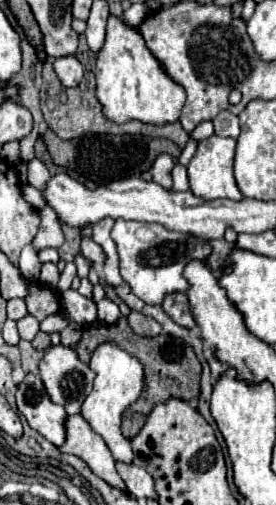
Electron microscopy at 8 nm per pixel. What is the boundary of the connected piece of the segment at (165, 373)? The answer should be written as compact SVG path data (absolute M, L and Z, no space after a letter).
M120 317L114 325L102 325L100 329L84 327L82 341L80 341L78 347L98 347L104 341L110 341L110 343L126 349L128 353L136 355L144 363L144 369L146 369L144 393L122 417L122 433L124 433L124 437L134 439L138 435L138 431L142 429L142 425L146 423L146 417L150 415L150 409L154 409L154 405L158 405L162 401L168 401L168 397L178 397L182 401L198 399L202 365L200 365L194 349L190 345L186 345L182 339L166 335L166 333L160 333L158 337L138 337L138 335L134 335L134 331L126 323L126 319Z

